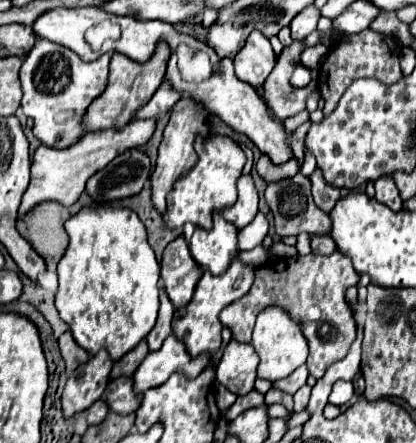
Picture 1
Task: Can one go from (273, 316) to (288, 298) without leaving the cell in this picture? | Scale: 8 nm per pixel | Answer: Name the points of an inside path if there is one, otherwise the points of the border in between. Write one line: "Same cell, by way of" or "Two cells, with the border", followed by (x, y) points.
Two cells, with the border (250, 342), (260, 311), (269, 306), (277, 305), (287, 309), (293, 314), (293, 318), (300, 322), (300, 327), (309, 345), (307, 360)

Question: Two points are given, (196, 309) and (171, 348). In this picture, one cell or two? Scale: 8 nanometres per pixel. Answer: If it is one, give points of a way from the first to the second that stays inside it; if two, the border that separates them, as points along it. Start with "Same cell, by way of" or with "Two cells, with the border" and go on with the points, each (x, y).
Two cells, with the border (173, 334), (177, 338), (179, 338), (179, 340), (186, 346), (186, 351), (190, 354), (190, 357), (198, 358), (201, 354), (209, 354), (210, 360)

